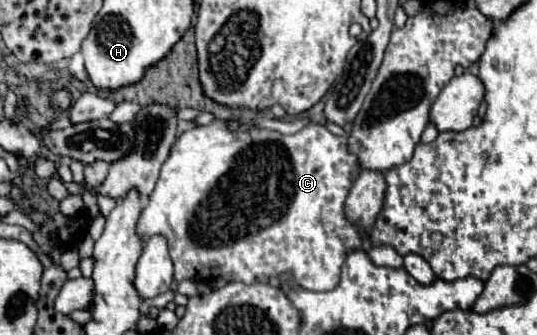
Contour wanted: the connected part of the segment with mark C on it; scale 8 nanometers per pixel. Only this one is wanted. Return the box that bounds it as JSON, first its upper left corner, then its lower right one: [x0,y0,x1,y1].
[137,120,361,292]

